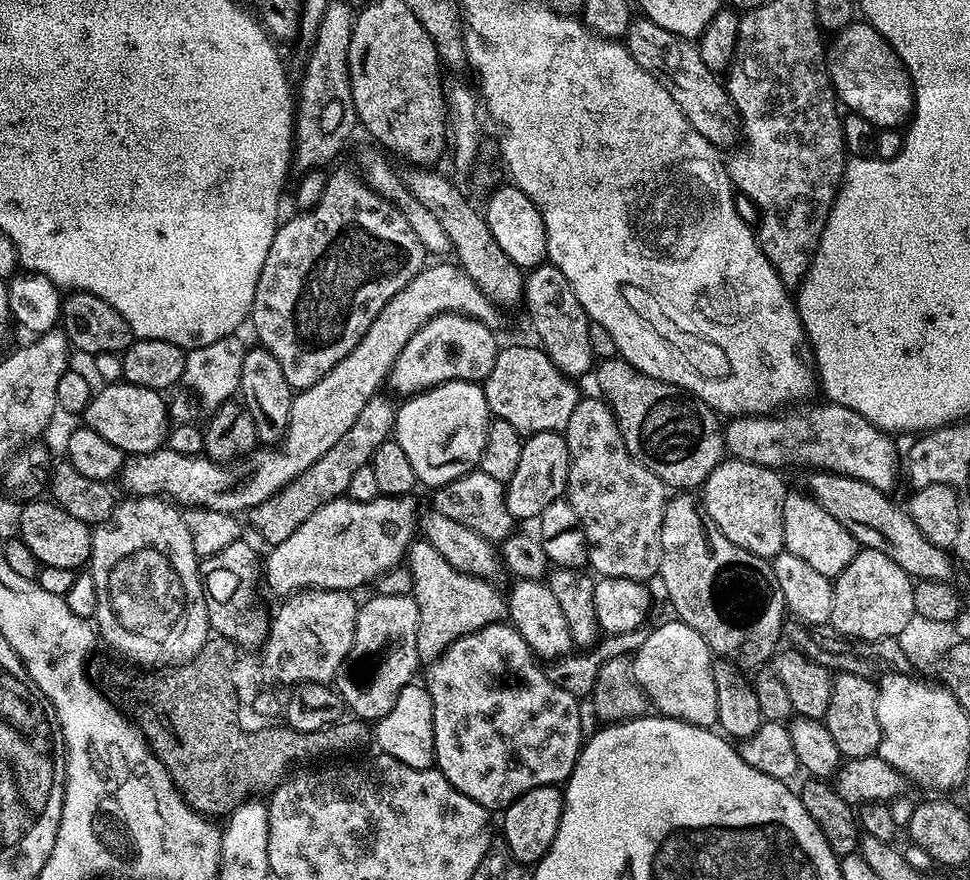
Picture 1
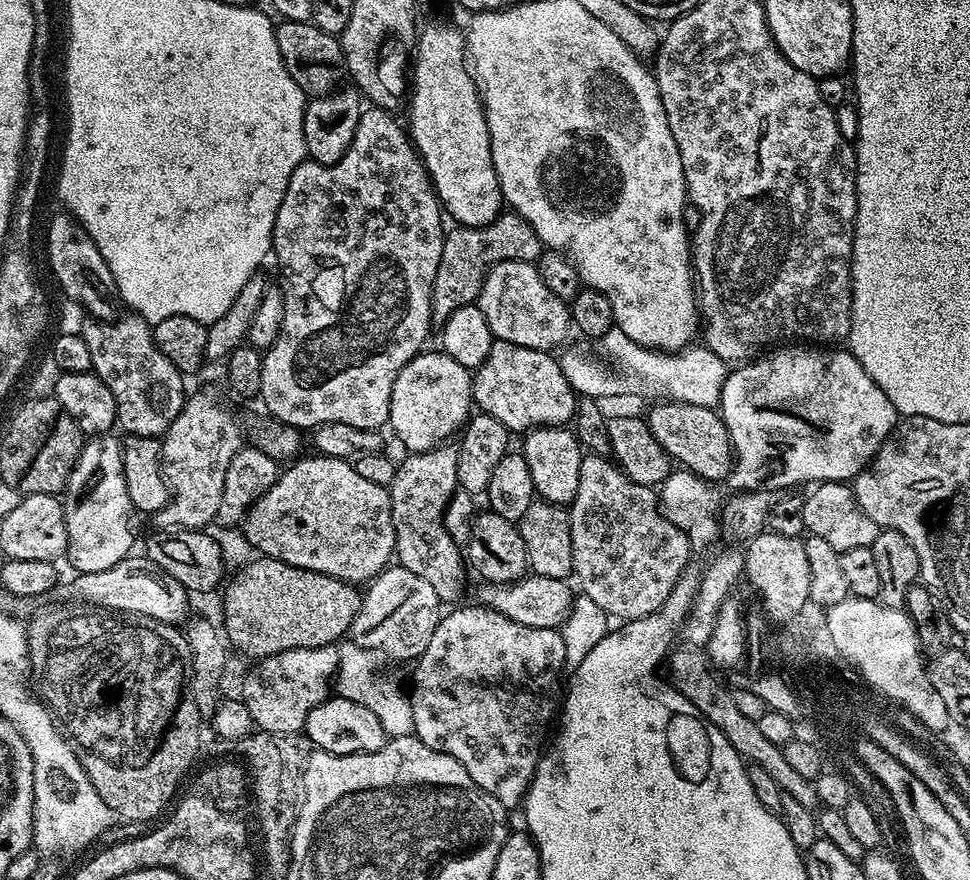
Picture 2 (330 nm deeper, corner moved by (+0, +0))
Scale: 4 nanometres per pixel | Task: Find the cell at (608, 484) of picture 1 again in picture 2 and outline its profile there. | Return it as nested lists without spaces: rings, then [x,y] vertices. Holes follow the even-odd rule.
[[[585,455],[582,462],[582,474],[578,474],[578,494],[572,499],[570,505],[570,542],[574,542],[574,562],[572,570],[575,579],[580,579],[579,591],[583,595],[590,598],[590,602],[595,602],[597,606],[602,606],[602,610],[610,618],[616,616],[620,622],[629,620],[637,620],[638,618],[646,618],[650,614],[654,614],[662,606],[662,602],[666,602],[666,598],[670,598],[670,590],[674,590],[674,582],[678,582],[678,578],[684,572],[684,568],[690,562],[693,555],[692,547],[688,544],[686,534],[682,530],[678,530],[678,526],[674,526],[674,522],[670,522],[664,513],[660,511],[658,496],[649,485],[639,484],[630,479],[624,471],[620,469],[619,464],[613,462],[606,456]]]

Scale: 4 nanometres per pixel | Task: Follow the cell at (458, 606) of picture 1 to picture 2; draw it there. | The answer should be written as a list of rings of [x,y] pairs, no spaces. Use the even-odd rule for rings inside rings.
[[[445,442],[405,457],[397,463],[394,482],[390,485],[396,531],[395,559],[399,567],[418,574],[418,578],[426,578],[441,602],[456,600],[464,592],[466,556],[444,525],[444,511],[458,490],[458,447]]]

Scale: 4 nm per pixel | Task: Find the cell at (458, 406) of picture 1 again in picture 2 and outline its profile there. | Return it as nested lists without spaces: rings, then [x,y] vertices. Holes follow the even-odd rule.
[[[443,350],[428,351],[421,351],[420,355],[402,366],[398,378],[394,378],[390,394],[388,424],[408,447],[409,453],[425,452],[451,441],[474,412],[473,373],[454,362],[454,358],[447,356]]]

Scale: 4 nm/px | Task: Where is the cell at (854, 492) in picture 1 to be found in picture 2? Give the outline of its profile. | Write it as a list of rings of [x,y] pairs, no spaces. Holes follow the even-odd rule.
[[[656,402],[651,406],[653,408],[646,413],[648,428],[654,434],[654,438],[658,438],[666,454],[681,469],[694,473],[701,480],[727,481],[734,463],[732,443],[724,420],[716,408],[675,402]]]

